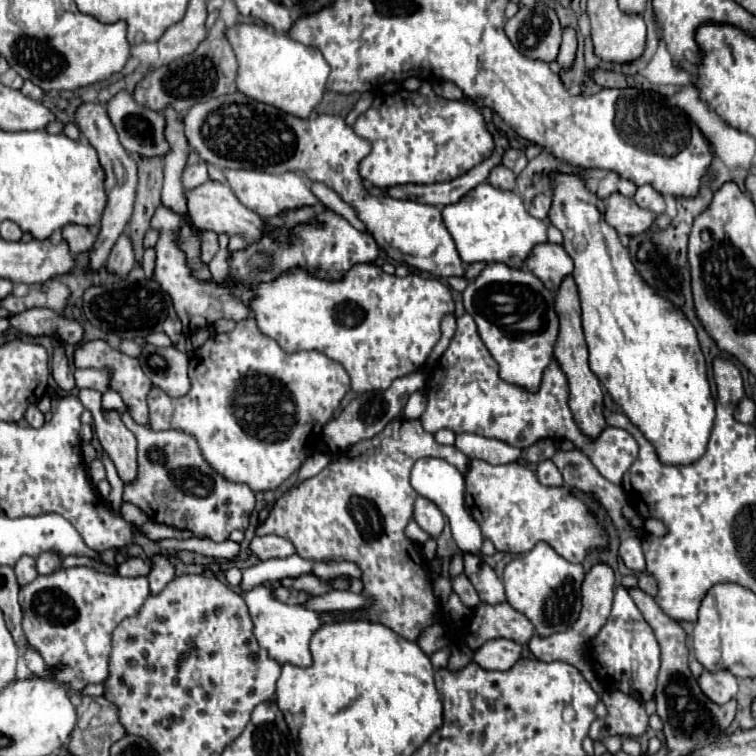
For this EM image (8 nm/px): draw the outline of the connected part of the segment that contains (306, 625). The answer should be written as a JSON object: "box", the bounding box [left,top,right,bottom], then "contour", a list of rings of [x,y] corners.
{"box":[245,585,323,667],"contour":[[[257,585],[249,593],[245,593],[245,603],[255,623],[255,629],[253,629],[255,639],[259,647],[263,647],[269,653],[271,659],[275,659],[279,665],[285,665],[285,663],[291,663],[295,667],[311,665],[309,639],[323,625],[319,611],[307,611],[301,605],[285,605],[273,597],[271,587],[267,585]]]}

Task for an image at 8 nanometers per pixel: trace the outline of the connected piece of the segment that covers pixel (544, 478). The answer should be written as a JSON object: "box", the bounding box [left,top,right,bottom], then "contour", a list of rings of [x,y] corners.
{"box":[537,461,563,487],"contour":[[[541,461],[537,465],[537,479],[543,485],[553,485],[553,487],[563,485],[563,477],[561,477],[559,469],[553,465],[553,461]]]}

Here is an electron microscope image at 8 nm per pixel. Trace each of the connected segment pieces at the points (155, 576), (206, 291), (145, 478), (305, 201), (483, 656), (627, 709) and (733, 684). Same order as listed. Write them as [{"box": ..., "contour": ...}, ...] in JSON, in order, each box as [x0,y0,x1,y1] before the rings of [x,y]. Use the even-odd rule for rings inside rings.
[{"box":[149,555,175,595],"contour":[[[157,555],[153,561],[153,571],[149,573],[149,589],[153,595],[163,591],[163,587],[175,577],[175,567],[169,563],[167,557]]]},{"box":[151,205,249,333],"contour":[[[159,205],[159,209],[155,211],[153,219],[151,219],[151,227],[161,231],[161,237],[155,245],[157,251],[157,263],[155,263],[155,271],[153,271],[153,279],[163,287],[163,291],[167,291],[171,295],[173,307],[177,311],[177,317],[183,323],[183,333],[195,333],[197,329],[203,329],[205,325],[213,325],[217,319],[233,319],[233,321],[241,321],[249,315],[249,307],[237,297],[229,293],[229,287],[219,287],[215,281],[211,283],[203,283],[197,281],[191,271],[185,265],[185,255],[179,251],[177,247],[177,235],[179,235],[179,225],[181,221],[185,221],[183,215]]]},{"box":[123,411,253,543],"contour":[[[127,411],[123,413],[123,423],[137,439],[137,477],[125,485],[125,503],[143,509],[155,523],[187,529],[195,537],[215,543],[227,541],[235,529],[247,529],[253,511],[253,491],[245,483],[227,481],[213,471],[193,435],[183,431],[153,431],[149,425],[135,423]],[[183,445],[189,449],[185,457],[177,455],[177,449]]]},{"box":[225,169,317,217],"contour":[[[227,169],[225,177],[227,177],[231,189],[235,191],[237,199],[245,207],[249,207],[251,211],[259,213],[261,217],[277,217],[281,211],[317,203],[317,197],[307,187],[305,177],[301,173],[295,173],[295,171],[287,171],[287,173],[281,173],[281,175],[271,175],[271,173],[255,171],[255,169]]]},{"box":[473,639,523,671],"contour":[[[493,639],[475,651],[473,661],[483,669],[507,671],[521,659],[521,651],[523,647],[511,639]]]},{"box":[589,691,649,741],"contour":[[[609,691],[603,693],[601,699],[607,705],[607,717],[595,719],[589,729],[589,737],[593,741],[601,741],[611,735],[621,737],[639,737],[647,729],[649,715],[645,713],[643,703],[637,699],[621,693],[621,691]]]},{"box":[699,671,737,703],"contour":[[[703,671],[699,677],[699,687],[713,703],[727,703],[737,695],[737,679],[729,671]]]}]

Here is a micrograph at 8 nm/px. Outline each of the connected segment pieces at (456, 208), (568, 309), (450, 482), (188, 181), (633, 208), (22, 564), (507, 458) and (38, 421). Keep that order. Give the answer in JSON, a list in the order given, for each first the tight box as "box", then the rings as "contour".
[{"box":[443,183,547,267],"contour":[[[479,183],[479,187],[463,195],[459,203],[445,205],[443,223],[465,263],[499,261],[511,267],[521,267],[535,243],[547,241],[547,225],[525,211],[523,199],[513,191],[497,189],[491,183]]]},{"box":[555,275,607,437],"contour":[[[567,275],[567,279],[563,279],[563,283],[555,295],[555,311],[559,315],[559,339],[555,343],[555,357],[559,359],[563,371],[569,379],[569,387],[571,387],[569,407],[571,407],[581,431],[589,437],[597,437],[607,427],[607,423],[603,419],[603,391],[601,391],[601,385],[599,385],[595,373],[589,369],[587,343],[583,337],[583,327],[581,327],[579,295],[577,295],[577,287],[575,287],[571,275]]]},{"box":[411,459,483,553],"contour":[[[419,459],[411,469],[411,485],[419,495],[433,501],[447,515],[453,539],[463,553],[477,553],[481,549],[483,535],[475,519],[471,519],[471,515],[465,509],[463,475],[453,465],[449,465],[445,459]]]},{"box":[183,163,209,191],"contour":[[[205,163],[189,165],[189,167],[185,169],[185,173],[183,173],[183,187],[185,187],[187,191],[191,191],[191,189],[203,185],[207,179],[209,179],[209,175],[207,175],[207,165],[205,165]]]},{"box":[605,195,653,235],"contour":[[[609,195],[605,203],[605,221],[621,235],[639,235],[653,223],[653,213],[641,209],[633,199],[625,195]]]},{"box":[13,555,39,585],"contour":[[[27,555],[21,557],[13,569],[15,569],[15,575],[17,575],[19,585],[27,585],[27,583],[31,583],[39,575],[37,569],[35,569],[35,559],[33,557],[27,557]]]},{"box":[455,433,521,463],"contour":[[[471,433],[457,435],[455,447],[459,447],[459,451],[463,451],[469,459],[483,459],[487,463],[515,463],[521,457],[521,449],[517,447]]]},{"box":[25,405,43,427],"contour":[[[31,405],[25,413],[25,421],[31,425],[31,427],[41,427],[43,425],[43,413],[37,409],[37,405]]]}]

